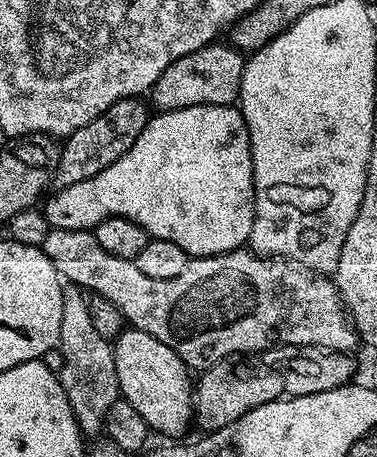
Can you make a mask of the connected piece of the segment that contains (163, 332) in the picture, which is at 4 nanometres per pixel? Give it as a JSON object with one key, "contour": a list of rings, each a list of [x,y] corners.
{"contour":[[[51,228],[42,250],[46,253],[46,257],[50,257],[50,261],[61,280],[67,281],[85,292],[106,297],[106,301],[114,301],[114,305],[118,305],[118,309],[122,309],[125,320],[135,330],[150,333],[150,337],[158,337],[158,341],[162,341],[162,345],[170,345],[170,349],[174,349],[174,353],[178,353],[178,357],[182,357],[182,361],[190,369],[213,367],[215,363],[231,355],[251,356],[253,353],[260,353],[256,351],[264,351],[267,347],[274,346],[275,343],[289,343],[292,347],[316,347],[312,349],[343,351],[345,353],[355,352],[356,343],[358,344],[356,329],[352,325],[352,320],[348,318],[348,313],[344,309],[344,302],[340,299],[340,290],[336,288],[335,282],[329,276],[311,271],[309,267],[303,267],[293,259],[258,255],[251,249],[227,251],[221,255],[207,254],[203,257],[189,258],[186,269],[182,269],[182,273],[178,273],[178,277],[166,277],[166,281],[162,281],[158,277],[150,277],[147,273],[142,273],[142,269],[138,269],[135,261],[114,257],[114,253],[106,253],[106,249],[102,249],[102,245],[98,245],[96,236],[92,231]]]}

